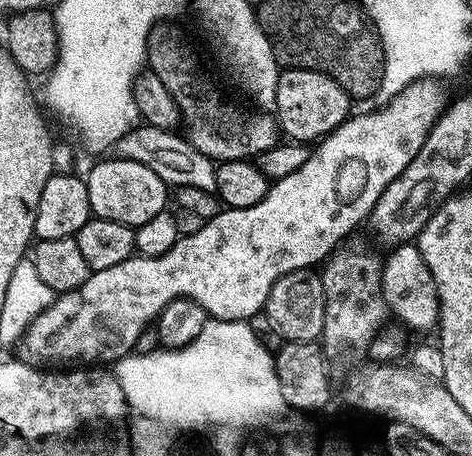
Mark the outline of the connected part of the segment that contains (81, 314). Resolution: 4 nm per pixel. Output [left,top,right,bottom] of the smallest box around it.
[19,77,446,368]

